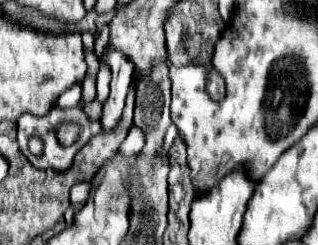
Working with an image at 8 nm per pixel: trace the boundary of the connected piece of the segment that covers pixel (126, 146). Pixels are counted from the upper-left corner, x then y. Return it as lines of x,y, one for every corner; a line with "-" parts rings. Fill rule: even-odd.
132,125
130,131
128,131
128,135
126,135
126,139
124,139
124,143
120,145
120,151
124,155
132,155
132,153
138,153
144,145
146,145
146,137
144,137
142,129
138,129
136,125

